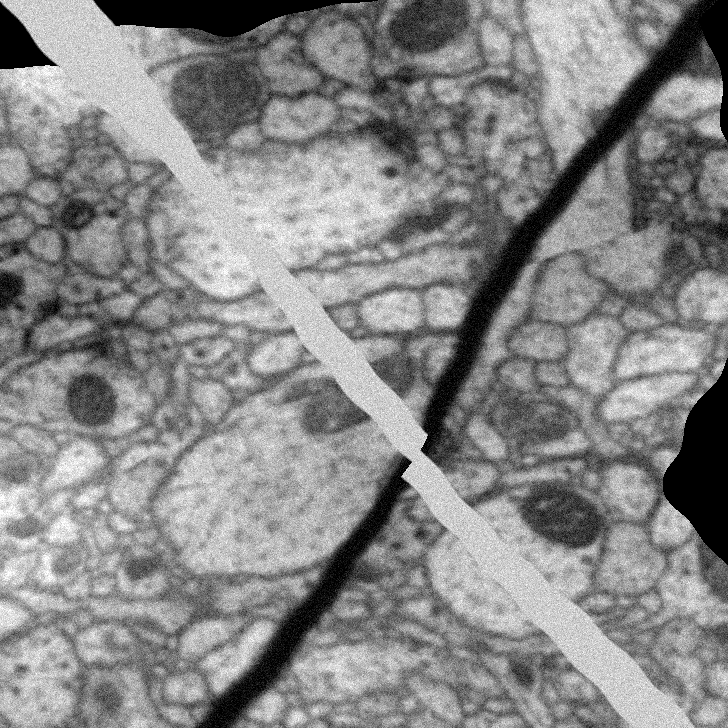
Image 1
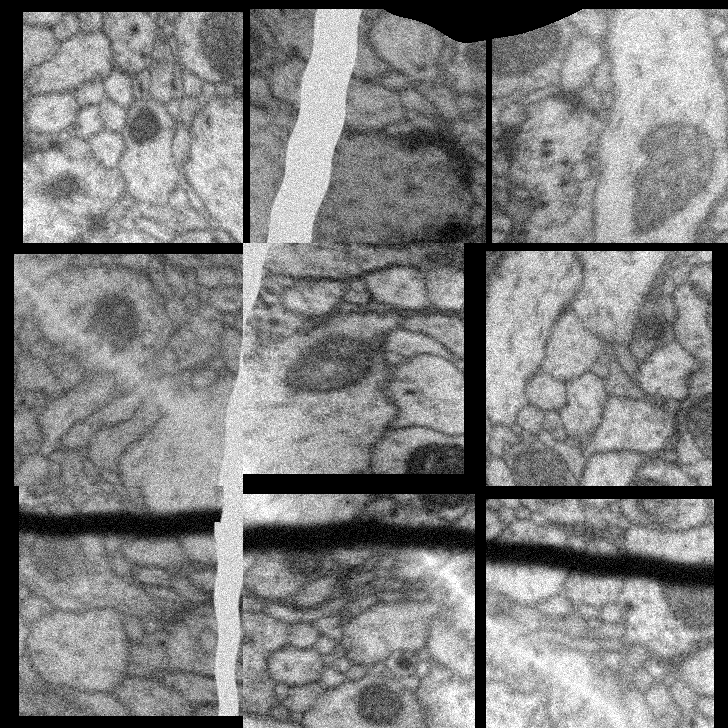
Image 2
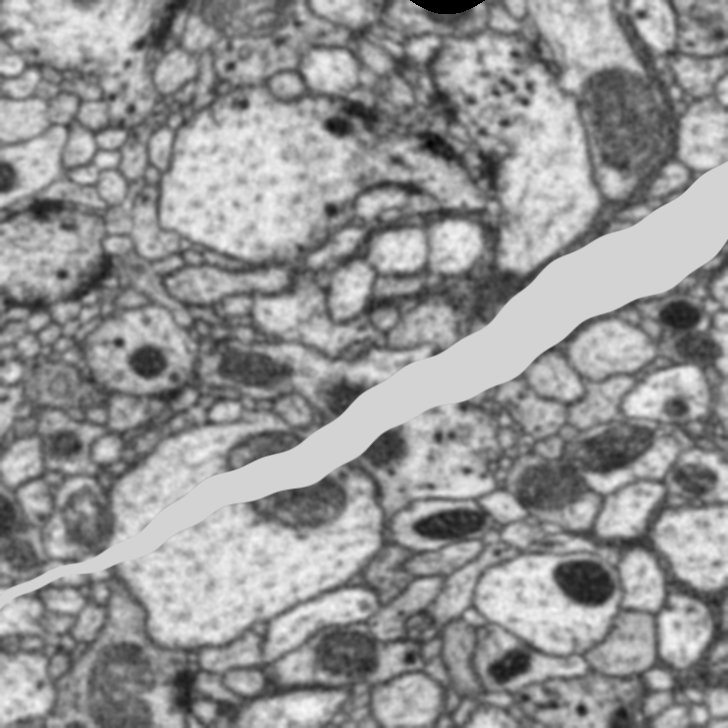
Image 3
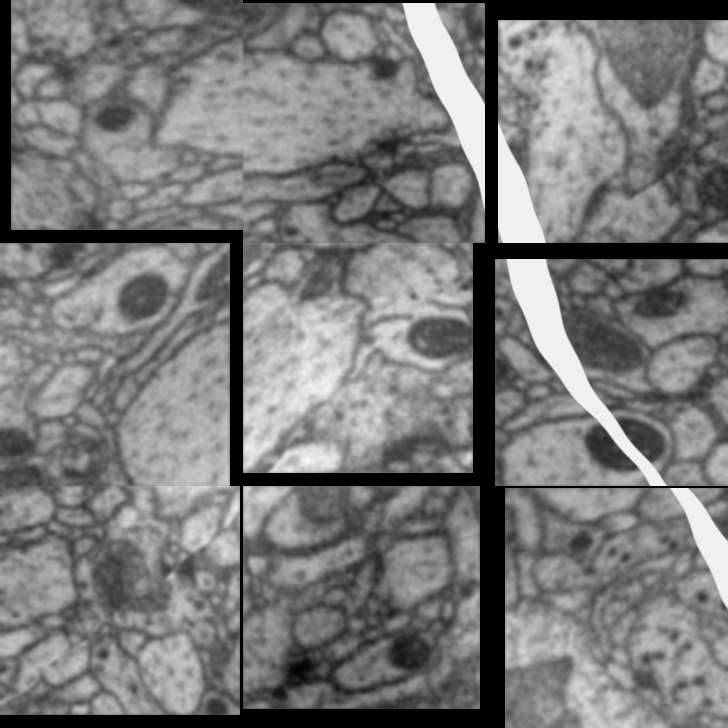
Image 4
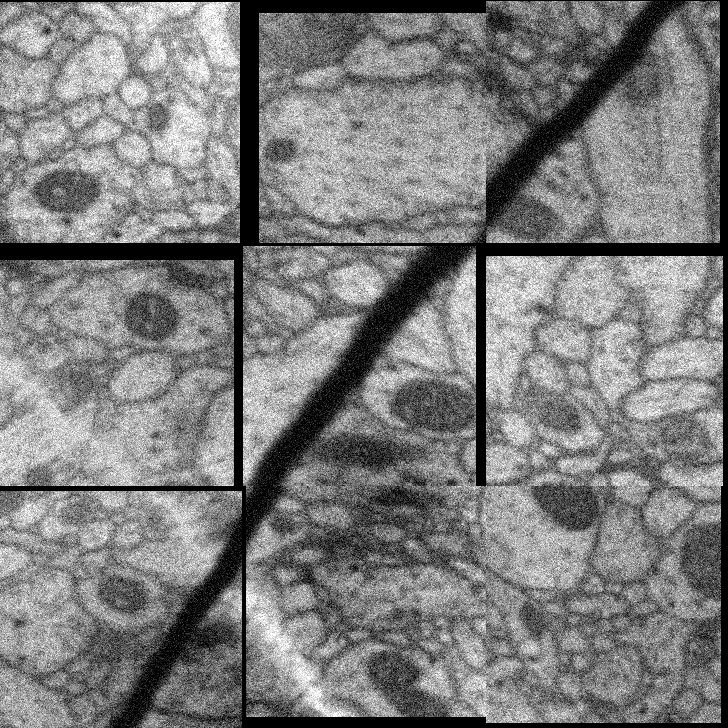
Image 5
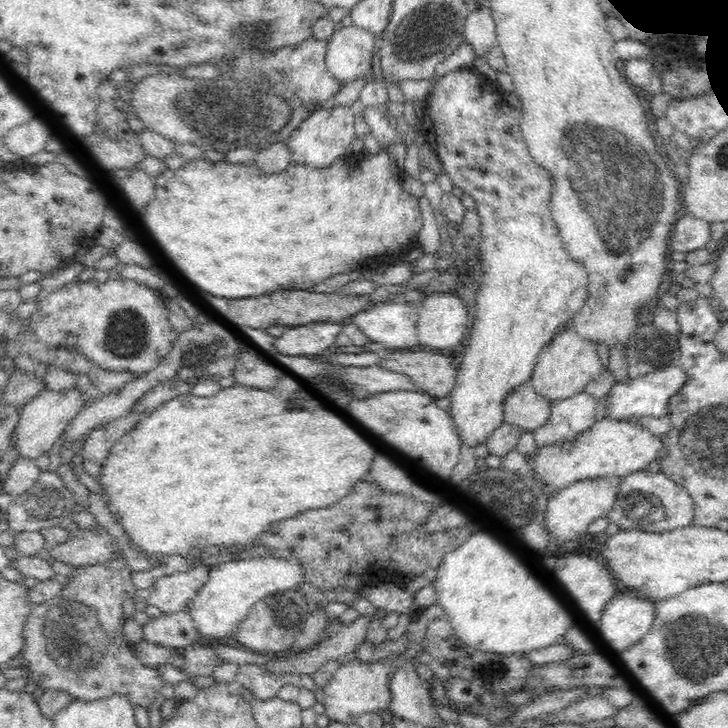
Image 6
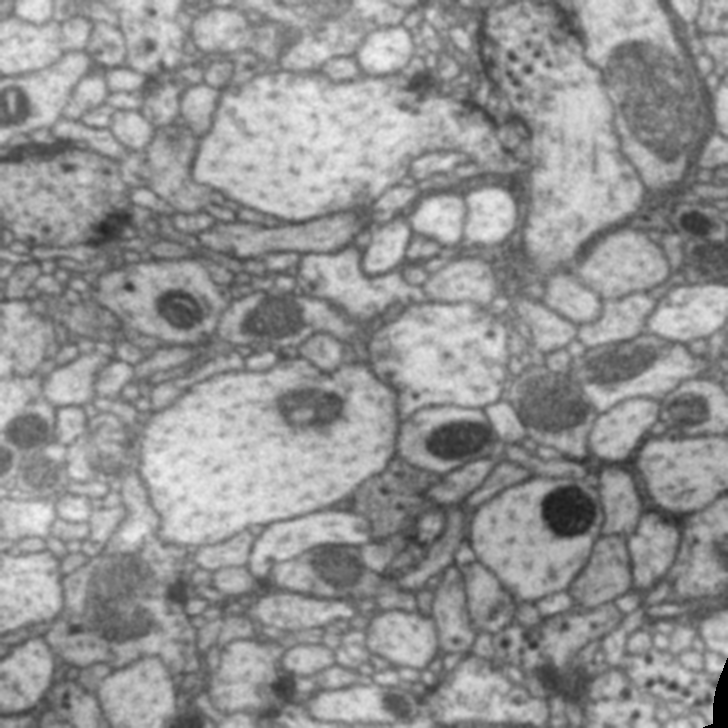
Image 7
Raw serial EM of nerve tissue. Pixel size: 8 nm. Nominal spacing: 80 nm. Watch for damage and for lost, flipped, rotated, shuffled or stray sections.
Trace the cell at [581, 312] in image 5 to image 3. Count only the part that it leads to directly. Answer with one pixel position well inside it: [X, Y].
[612, 347]

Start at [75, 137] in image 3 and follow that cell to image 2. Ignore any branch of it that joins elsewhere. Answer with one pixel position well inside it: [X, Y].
[55, 112]

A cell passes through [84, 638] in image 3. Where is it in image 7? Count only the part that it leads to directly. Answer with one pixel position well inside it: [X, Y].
[104, 523]

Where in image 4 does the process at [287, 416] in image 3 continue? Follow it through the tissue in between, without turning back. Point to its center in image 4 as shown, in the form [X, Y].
[285, 263]

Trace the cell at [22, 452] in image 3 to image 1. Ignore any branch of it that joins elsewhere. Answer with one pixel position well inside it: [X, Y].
[80, 461]

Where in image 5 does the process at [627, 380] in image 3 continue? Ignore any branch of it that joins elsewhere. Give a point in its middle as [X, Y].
[615, 369]

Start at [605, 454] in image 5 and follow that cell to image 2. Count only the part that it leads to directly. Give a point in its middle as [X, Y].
[518, 534]

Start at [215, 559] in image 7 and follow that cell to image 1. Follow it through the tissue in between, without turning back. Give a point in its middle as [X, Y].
[206, 634]

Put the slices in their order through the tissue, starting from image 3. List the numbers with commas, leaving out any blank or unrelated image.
3, 7, 4, 6, 2, 1, 5

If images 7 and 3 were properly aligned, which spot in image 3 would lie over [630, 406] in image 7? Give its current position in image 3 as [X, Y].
[639, 480]

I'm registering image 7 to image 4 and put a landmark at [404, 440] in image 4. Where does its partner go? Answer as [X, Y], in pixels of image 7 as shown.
[418, 530]

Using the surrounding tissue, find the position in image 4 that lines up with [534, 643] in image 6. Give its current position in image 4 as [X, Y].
[620, 509]

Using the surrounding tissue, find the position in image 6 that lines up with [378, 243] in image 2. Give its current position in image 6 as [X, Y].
[368, 288]

